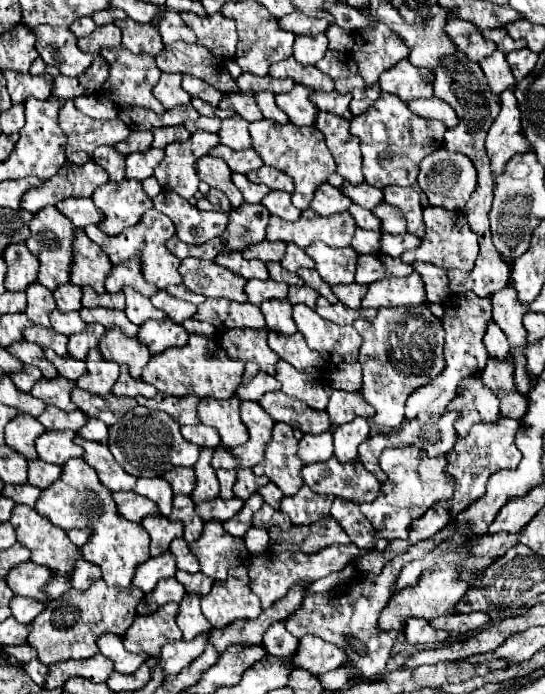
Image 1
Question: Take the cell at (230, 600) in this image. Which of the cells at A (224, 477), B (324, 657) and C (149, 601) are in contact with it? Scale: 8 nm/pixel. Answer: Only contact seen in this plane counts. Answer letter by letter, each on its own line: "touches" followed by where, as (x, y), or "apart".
A: apart
B: apart
C: apart

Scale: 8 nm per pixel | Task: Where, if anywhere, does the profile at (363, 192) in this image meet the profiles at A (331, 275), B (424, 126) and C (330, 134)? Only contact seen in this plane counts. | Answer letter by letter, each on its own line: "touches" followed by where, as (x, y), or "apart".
A: apart
B: touches (372, 185)
C: touches (352, 182)

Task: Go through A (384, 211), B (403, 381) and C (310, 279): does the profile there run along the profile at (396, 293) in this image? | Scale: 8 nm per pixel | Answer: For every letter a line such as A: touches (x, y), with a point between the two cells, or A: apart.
A: apart
B: touches (402, 306)
C: apart

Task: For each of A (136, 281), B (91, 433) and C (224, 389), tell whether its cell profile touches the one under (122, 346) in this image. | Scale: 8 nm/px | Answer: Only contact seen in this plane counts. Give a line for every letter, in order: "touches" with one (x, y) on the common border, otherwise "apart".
A: apart
B: apart
C: touches (145, 365)

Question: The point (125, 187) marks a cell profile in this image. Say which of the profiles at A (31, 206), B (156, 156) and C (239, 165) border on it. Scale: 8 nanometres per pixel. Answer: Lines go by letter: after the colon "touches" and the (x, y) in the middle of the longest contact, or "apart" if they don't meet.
A: touches (99, 187)
B: touches (133, 179)
C: apart

